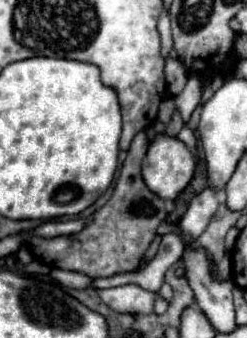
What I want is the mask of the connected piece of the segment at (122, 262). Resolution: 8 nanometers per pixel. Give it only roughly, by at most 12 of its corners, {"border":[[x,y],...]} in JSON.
{"border":[[139,132],[111,200],[33,254],[89,278],[133,272],[167,218],[141,178]]}

